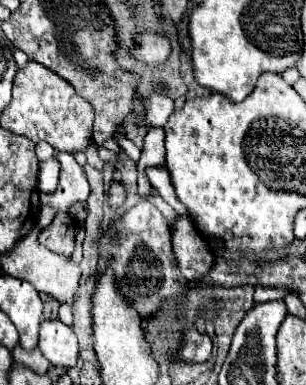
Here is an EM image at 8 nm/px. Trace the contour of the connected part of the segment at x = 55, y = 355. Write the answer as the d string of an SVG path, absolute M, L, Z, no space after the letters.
M43 321L39 331L39 349L55 367L75 367L79 357L77 335L61 321Z

